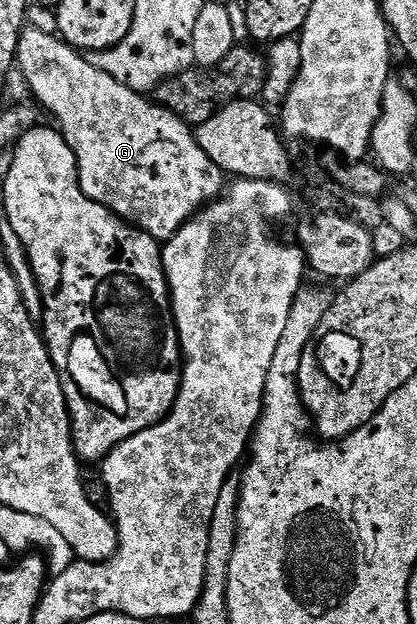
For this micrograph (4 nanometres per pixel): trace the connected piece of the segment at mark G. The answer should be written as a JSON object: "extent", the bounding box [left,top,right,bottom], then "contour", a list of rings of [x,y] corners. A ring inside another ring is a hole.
{"extent":[17,28,225,240],"contour":[[[32,28],[24,29],[19,37],[17,70],[23,73],[23,78],[27,81],[28,88],[35,93],[36,100],[59,121],[57,129],[63,135],[63,139],[69,144],[69,148],[73,148],[73,156],[79,169],[79,187],[85,192],[85,196],[89,196],[107,210],[113,211],[124,222],[130,222],[131,225],[138,226],[139,229],[144,230],[146,234],[153,236],[157,240],[166,240],[173,237],[208,202],[214,202],[216,198],[224,193],[225,175],[223,169],[217,164],[213,164],[213,160],[209,160],[209,156],[205,156],[201,144],[195,139],[195,130],[192,127],[180,120],[173,112],[169,112],[164,106],[159,105],[158,102],[144,96],[140,91],[121,84],[121,80],[113,80],[113,76],[109,76],[109,72],[101,72],[101,68],[93,68],[93,64],[89,64],[86,57],[76,50],[74,46],[64,42],[62,37],[46,34]]]}

